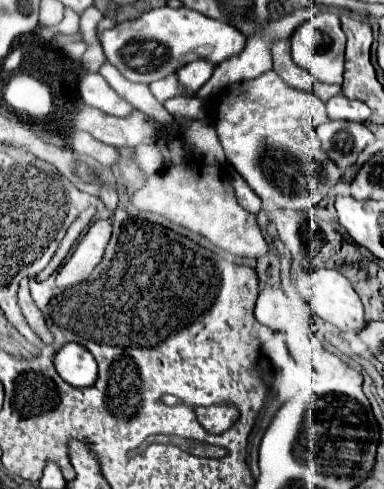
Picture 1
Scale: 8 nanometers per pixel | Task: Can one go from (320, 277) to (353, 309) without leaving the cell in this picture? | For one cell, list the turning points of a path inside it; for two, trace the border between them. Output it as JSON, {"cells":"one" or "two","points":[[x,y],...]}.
{"cells":"one","points":[[336,297]]}

